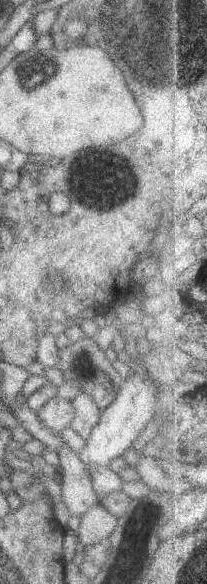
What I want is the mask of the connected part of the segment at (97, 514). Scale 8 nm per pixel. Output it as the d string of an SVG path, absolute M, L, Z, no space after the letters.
M97 504L89 507L87 512L80 516L79 524L74 533L84 550L86 546L108 538L114 531L115 525L116 518L105 511L100 504Z

